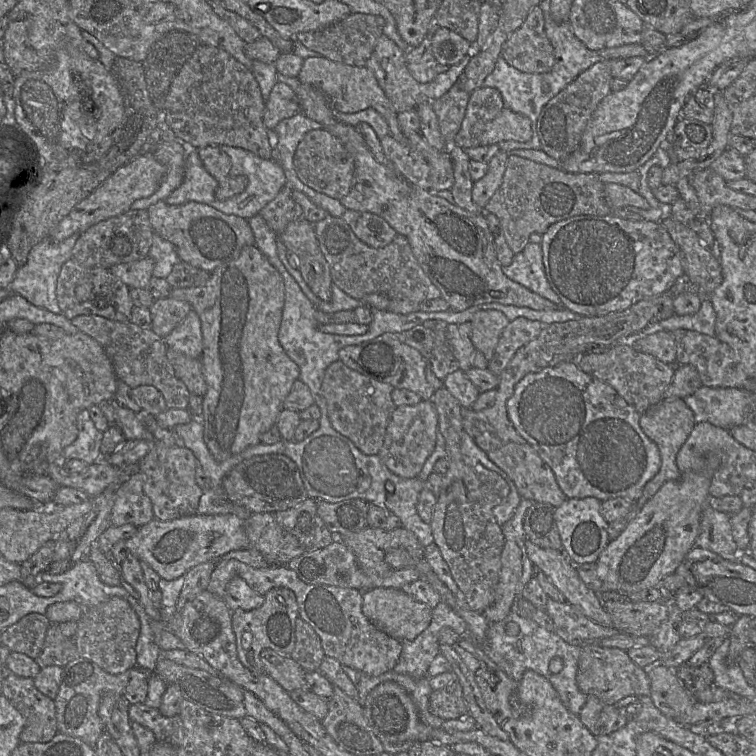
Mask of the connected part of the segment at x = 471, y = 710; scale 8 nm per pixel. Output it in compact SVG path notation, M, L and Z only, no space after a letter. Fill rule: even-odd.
M440 644L439 650L440 654L448 660L451 671L455 673L456 680L462 686L468 715L475 720L476 727L500 740L509 741L508 733L499 726L492 713L486 707L473 673L455 648L452 645Z

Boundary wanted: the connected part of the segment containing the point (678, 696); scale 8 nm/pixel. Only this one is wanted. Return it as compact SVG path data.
M661 663L646 669L651 682L650 697L654 705L667 717L678 719L696 699L677 678L675 671Z

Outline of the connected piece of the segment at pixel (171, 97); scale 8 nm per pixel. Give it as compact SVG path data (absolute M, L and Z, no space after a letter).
M200 45L170 86L162 123L187 147L227 145L269 160L272 148L263 121L264 110L265 102L253 73L226 51Z

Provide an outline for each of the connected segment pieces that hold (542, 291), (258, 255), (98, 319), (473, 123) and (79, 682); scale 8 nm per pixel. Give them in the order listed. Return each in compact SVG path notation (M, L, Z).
M529 241L521 252L514 255L510 265L502 266L502 271L509 279L561 305L561 299L553 291L546 278L540 243Z
M251 245L244 247L237 258L218 266L210 274L210 278L205 285L189 288L173 288L169 296L187 301L200 318L203 338L203 349L200 356L200 362L202 364L207 390L202 397L203 410L201 417L192 416L192 419L199 419L203 423L203 438L214 459L217 461L224 461L231 456L242 452L246 448L261 442L262 434L276 424L279 413L284 408L284 400L288 396L294 381L299 378L299 366L287 355L278 340L278 332L284 305L284 282L280 273L269 263L256 245Z
M80 315L71 322L79 331L100 343L112 362L118 380L125 382L130 388L154 386L162 393L168 409L187 409L191 393L176 377L166 354L164 339L151 328L142 328L132 322L119 322L97 315Z
M486 86L475 89L470 94L465 117L454 143L464 149L479 146L486 126L503 108L503 98L498 89Z
M78 657L63 668L62 680L54 698L56 726L59 733L81 739L95 747L104 725L98 709L101 697L105 693L123 694L130 679L130 669L121 674L110 674L92 661Z

